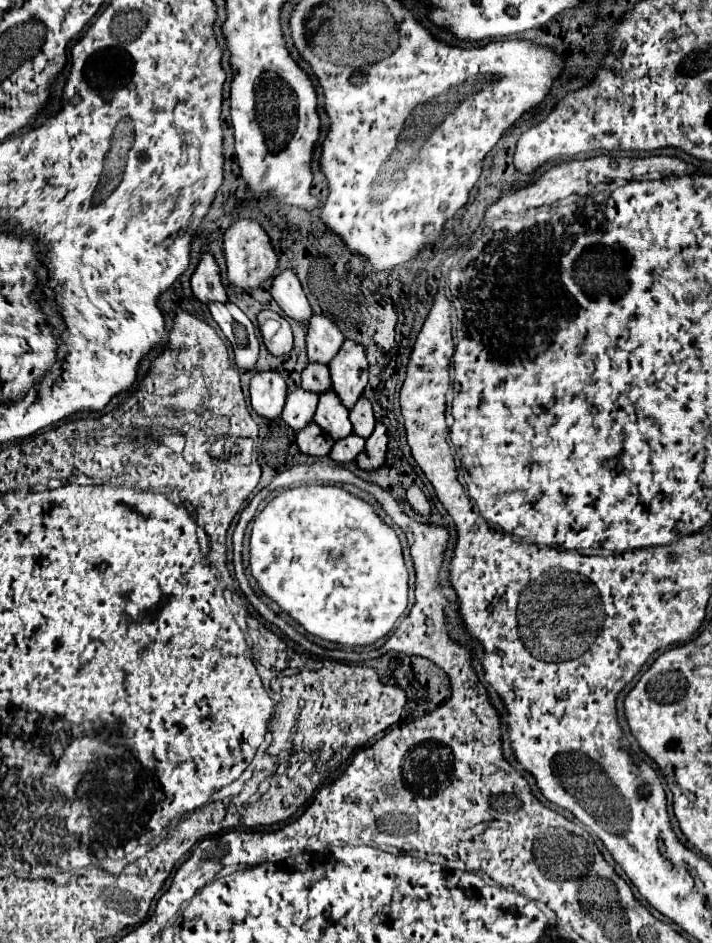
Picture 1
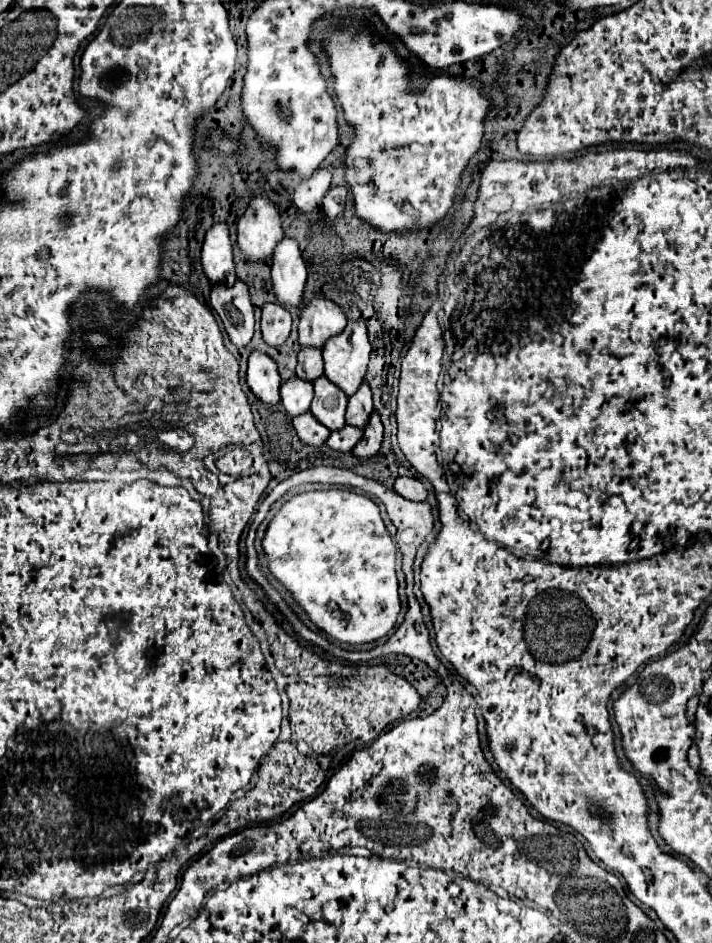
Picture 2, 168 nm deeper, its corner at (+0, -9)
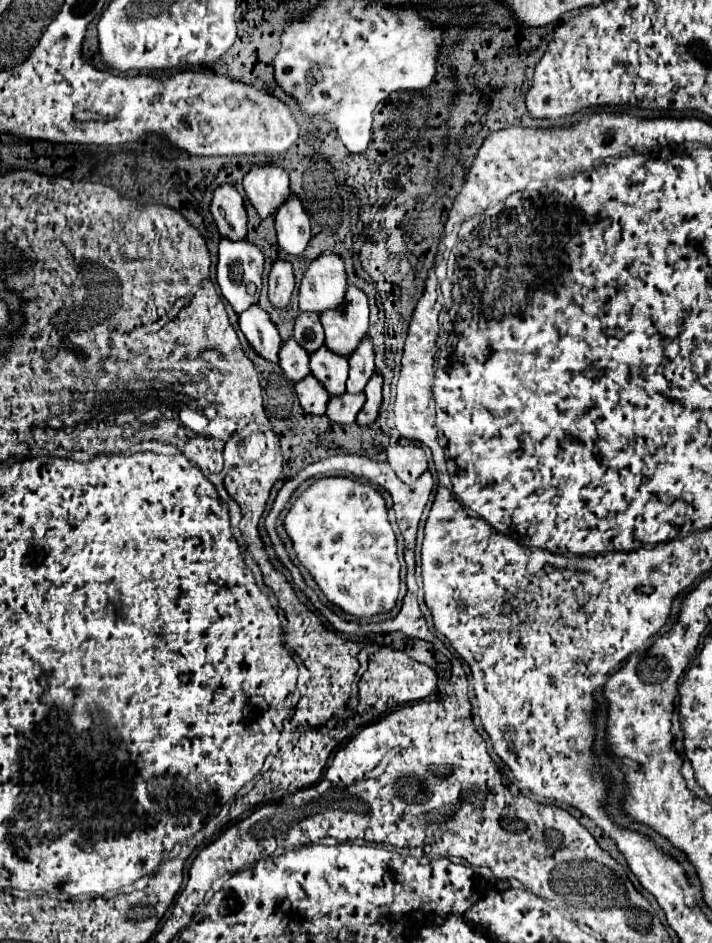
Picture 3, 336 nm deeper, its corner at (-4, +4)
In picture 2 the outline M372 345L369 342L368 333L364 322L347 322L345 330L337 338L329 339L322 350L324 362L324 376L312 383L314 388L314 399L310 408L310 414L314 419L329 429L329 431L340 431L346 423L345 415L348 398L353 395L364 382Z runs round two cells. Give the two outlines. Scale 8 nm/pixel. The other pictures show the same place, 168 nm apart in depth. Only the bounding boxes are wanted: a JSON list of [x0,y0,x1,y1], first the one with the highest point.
[[322,322,371,398],[310,376,348,431]]

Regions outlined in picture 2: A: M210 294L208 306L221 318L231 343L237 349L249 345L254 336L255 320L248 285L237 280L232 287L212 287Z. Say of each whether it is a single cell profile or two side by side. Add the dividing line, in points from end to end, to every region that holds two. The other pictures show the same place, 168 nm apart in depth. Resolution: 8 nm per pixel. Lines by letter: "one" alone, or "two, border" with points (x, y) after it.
A: one

